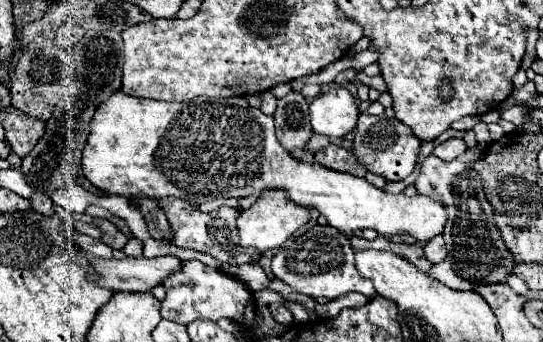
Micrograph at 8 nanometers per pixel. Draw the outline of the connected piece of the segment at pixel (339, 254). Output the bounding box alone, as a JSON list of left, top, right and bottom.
[271,225,377,299]

